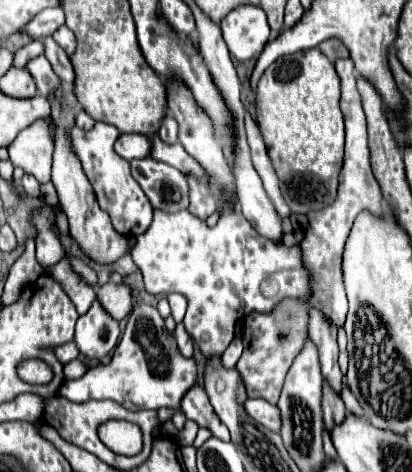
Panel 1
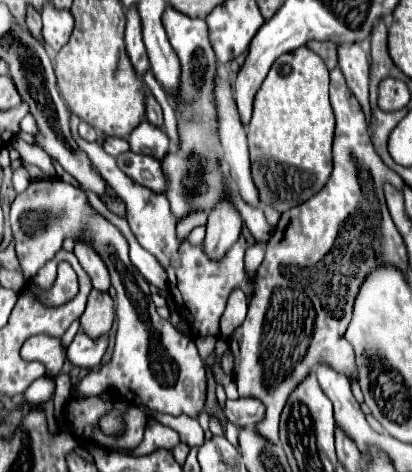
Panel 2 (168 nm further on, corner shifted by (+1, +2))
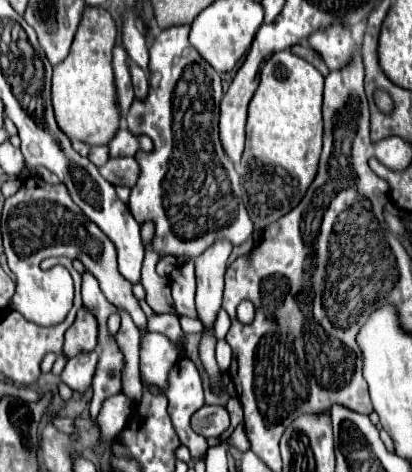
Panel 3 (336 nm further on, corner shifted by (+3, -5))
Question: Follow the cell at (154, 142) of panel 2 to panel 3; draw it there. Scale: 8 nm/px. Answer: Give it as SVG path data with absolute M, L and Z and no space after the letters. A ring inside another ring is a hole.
M121 121L121 127L119 127L119 131L117 131L117 135L109 141L109 155L111 157L131 157L131 155L135 155L137 151L139 151L139 147L143 149L143 151L151 151L153 149L153 143L151 143L151 139L147 139L147 137L135 137L127 127L125 127L125 123Z

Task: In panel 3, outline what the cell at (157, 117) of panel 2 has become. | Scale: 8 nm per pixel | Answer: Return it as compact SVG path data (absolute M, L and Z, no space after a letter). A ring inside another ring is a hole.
M129 61L129 73L131 73L131 83L135 89L135 97L143 99L147 95L147 71L143 71L137 65L131 65Z

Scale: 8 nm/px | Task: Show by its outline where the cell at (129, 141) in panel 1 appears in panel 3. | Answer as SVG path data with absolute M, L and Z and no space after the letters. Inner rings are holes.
M91 147L89 151L89 161L93 161L97 167L105 165L105 161L109 159L109 153L107 153L107 147Z

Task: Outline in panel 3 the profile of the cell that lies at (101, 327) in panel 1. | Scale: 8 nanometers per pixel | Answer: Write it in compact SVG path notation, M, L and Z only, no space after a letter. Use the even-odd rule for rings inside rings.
M97 351L81 353L67 361L67 365L59 377L65 385L71 387L71 391L83 395L91 387L95 365L97 365Z

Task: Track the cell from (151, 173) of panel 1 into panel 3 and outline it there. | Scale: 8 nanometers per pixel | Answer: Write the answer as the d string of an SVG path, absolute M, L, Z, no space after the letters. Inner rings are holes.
M113 157L99 171L109 183L125 187L133 187L139 177L139 165L133 157Z

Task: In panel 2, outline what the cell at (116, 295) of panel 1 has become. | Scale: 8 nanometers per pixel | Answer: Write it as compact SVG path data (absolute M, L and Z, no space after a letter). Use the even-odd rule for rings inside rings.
M93 290L87 300L87 308L81 316L81 330L87 336L103 336L111 330L115 320L115 300L109 292Z

